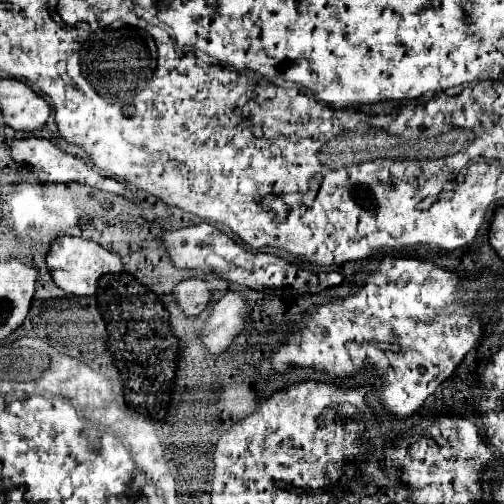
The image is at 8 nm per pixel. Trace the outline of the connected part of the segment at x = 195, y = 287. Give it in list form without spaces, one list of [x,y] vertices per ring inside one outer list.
[[[198,278],[182,280],[180,284],[174,286],[172,294],[176,296],[176,302],[178,302],[180,310],[186,316],[198,316],[208,306],[208,302],[212,298],[206,282],[198,280]]]

